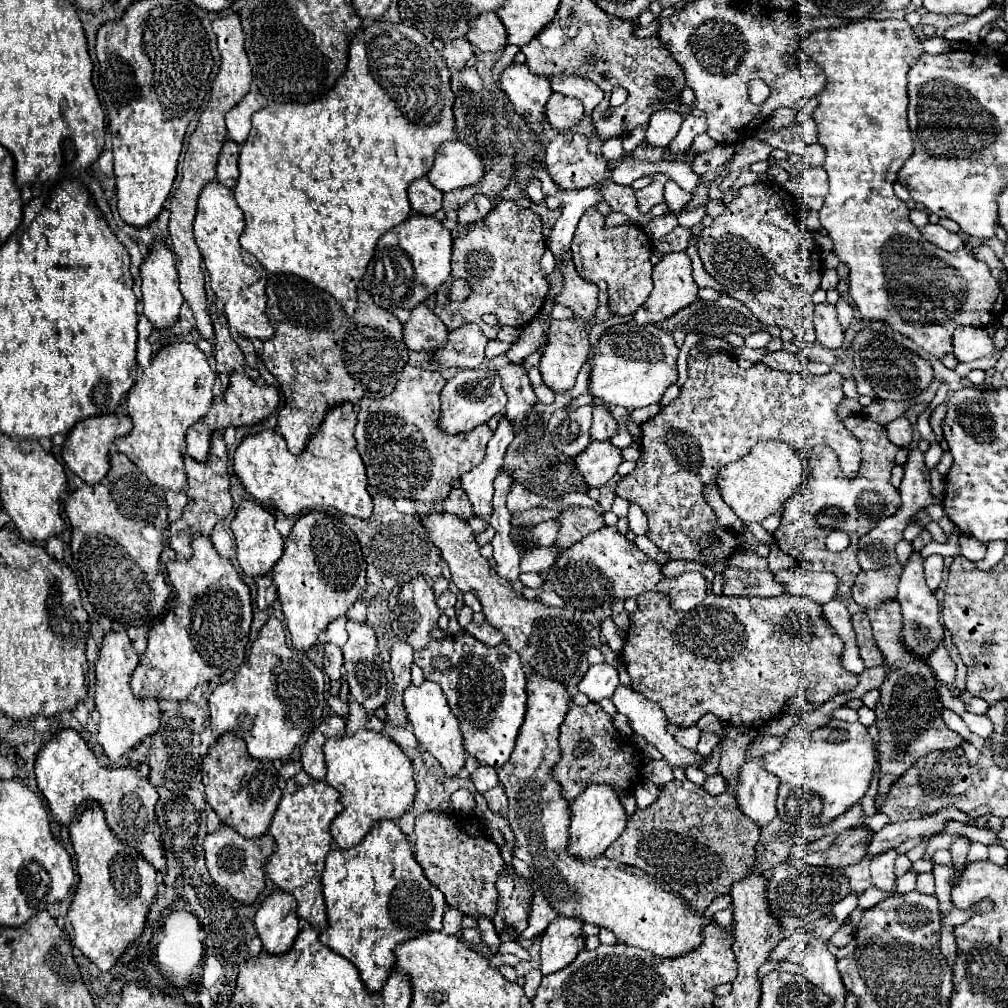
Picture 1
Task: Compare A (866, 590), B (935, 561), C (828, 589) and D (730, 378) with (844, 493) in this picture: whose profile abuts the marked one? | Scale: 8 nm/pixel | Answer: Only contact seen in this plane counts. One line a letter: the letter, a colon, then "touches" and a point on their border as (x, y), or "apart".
A: touches (854, 582)
B: apart
C: touches (823, 571)
D: touches (836, 452)

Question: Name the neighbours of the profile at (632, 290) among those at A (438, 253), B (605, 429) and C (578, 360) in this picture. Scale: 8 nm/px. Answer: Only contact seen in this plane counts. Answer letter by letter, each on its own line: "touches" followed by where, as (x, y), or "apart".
A: apart
B: apart
C: apart

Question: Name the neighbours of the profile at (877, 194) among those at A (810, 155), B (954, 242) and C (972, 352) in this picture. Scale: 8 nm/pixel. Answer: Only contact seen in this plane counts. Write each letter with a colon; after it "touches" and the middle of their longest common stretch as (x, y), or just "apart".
A: touches (824, 151)
B: touches (937, 245)
C: touches (962, 326)

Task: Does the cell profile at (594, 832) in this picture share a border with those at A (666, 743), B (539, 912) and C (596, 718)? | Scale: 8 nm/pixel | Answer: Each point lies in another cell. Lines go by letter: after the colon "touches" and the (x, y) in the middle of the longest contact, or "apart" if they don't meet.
A: apart
B: apart
C: touches (598, 783)

